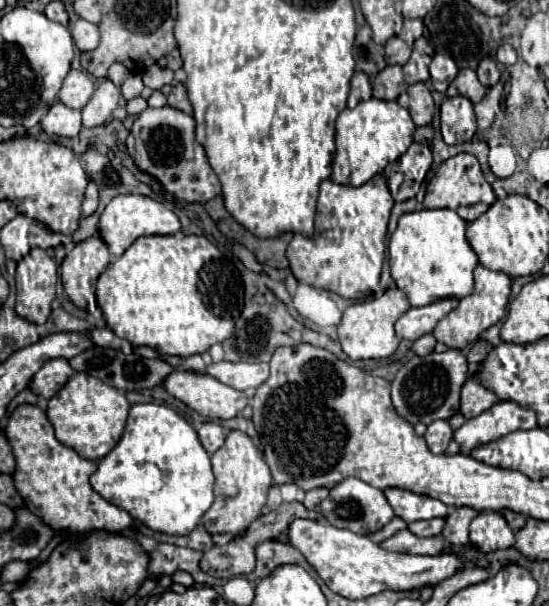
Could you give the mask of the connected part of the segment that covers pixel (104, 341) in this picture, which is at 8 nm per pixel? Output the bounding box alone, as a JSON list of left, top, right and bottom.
[87,328,133,354]

